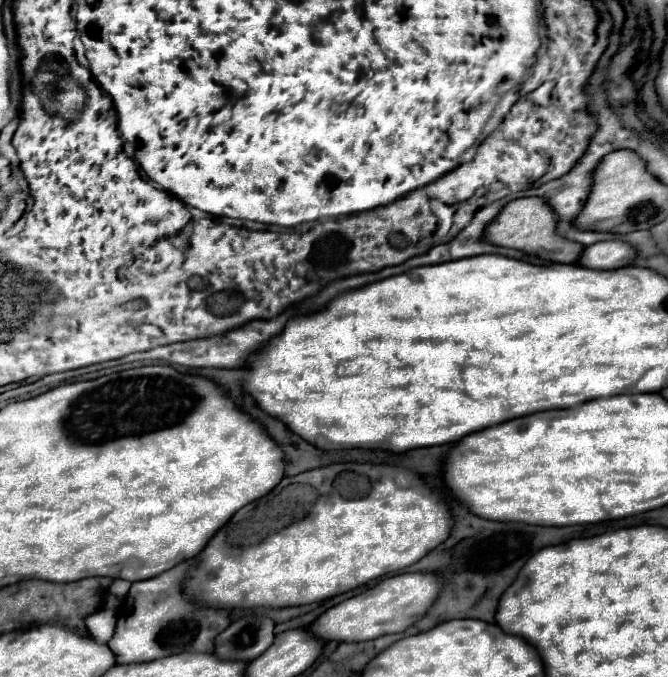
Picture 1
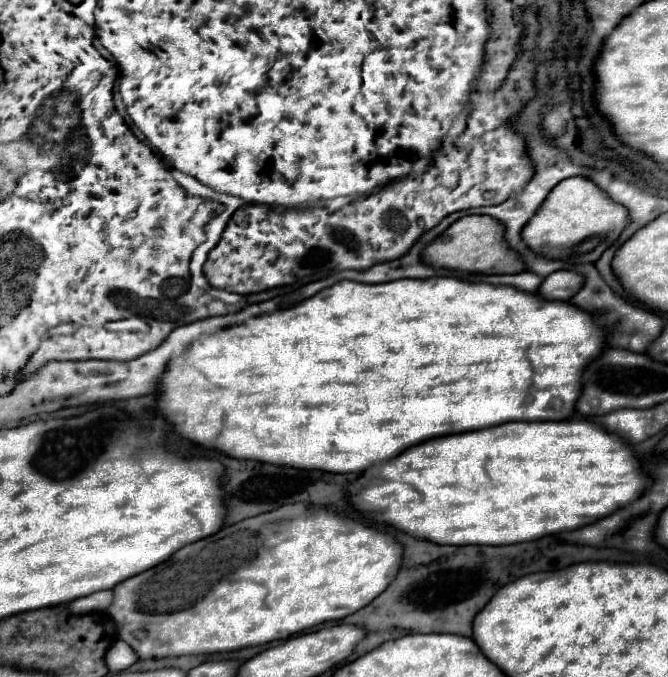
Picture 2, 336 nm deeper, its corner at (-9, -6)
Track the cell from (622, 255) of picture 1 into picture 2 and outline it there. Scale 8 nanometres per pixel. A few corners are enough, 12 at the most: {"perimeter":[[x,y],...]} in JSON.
{"perimeter":[[555,271],[543,279],[537,295],[569,301],[583,287],[573,271]]}

